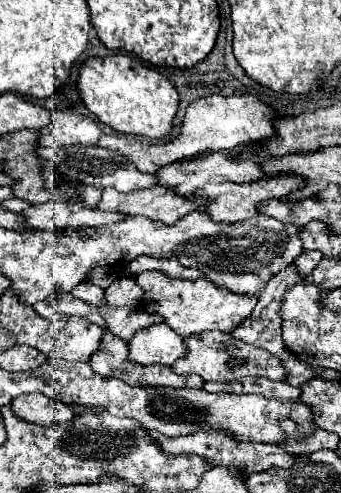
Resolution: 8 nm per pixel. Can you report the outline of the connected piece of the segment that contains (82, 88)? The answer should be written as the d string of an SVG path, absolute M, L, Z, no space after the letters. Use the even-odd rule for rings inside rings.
M122 53L86 59L78 69L76 89L86 109L104 125L116 133L138 135L156 143L168 137L178 111L178 93L174 85L150 65Z

